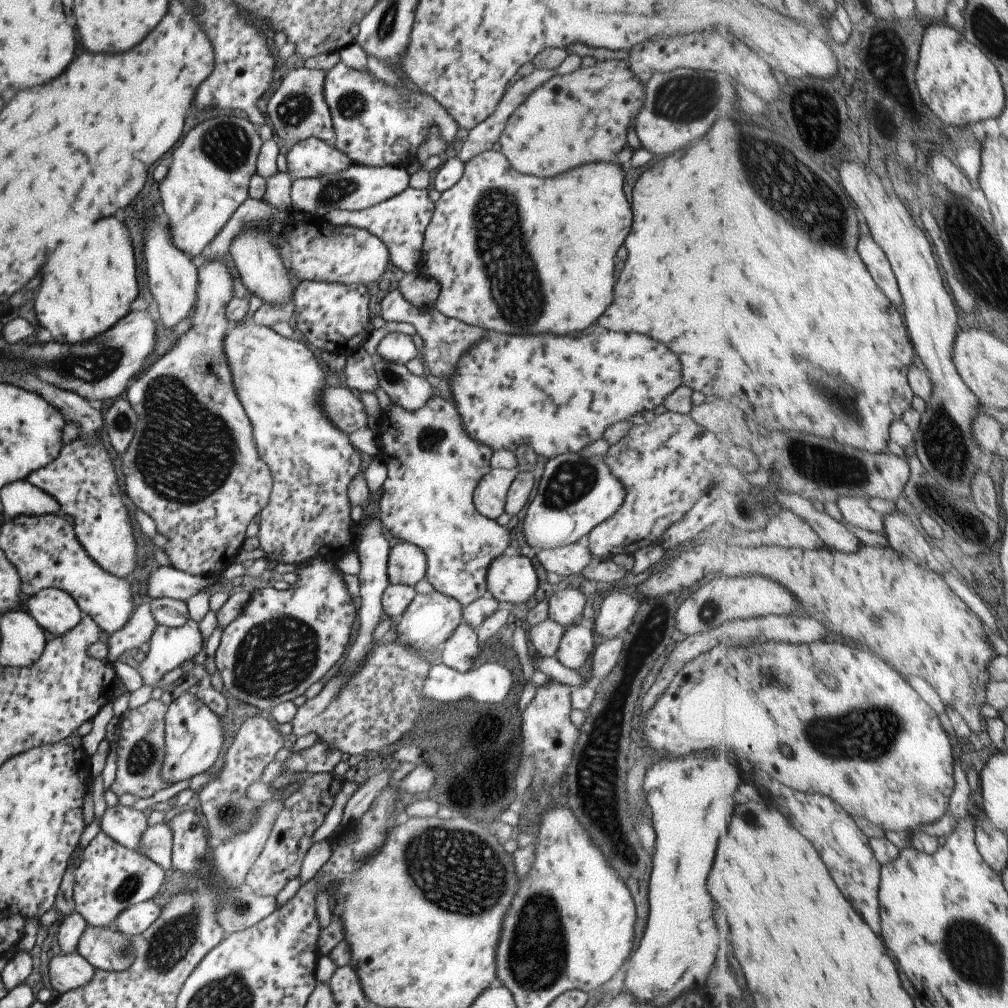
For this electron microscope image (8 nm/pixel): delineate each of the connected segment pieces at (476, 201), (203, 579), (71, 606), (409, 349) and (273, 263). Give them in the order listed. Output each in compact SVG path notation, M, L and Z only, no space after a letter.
M486 150L464 163L463 174L460 180L451 188L441 192L440 198L435 202L432 218L424 230L422 252L418 260L418 272L440 284L440 294L434 306L444 316L461 320L466 324L476 324L486 330L504 332L504 334L554 334L554 336L568 336L586 330L594 324L606 308L614 300L614 256L616 250L622 246L624 238L632 226L632 210L622 190L622 170L616 164L584 164L584 168L574 168L564 176L556 176L550 180L542 180L536 176L518 172L512 168L508 159L501 151Z
M159 566L146 579L147 596L152 600L170 598L184 602L191 600L200 590L210 588L216 579L217 576L192 576L169 566Z
M43 588L23 602L26 612L36 620L42 630L61 637L82 620L78 603L68 592L57 588Z
M391 332L380 341L377 347L377 356L390 364L406 364L418 356L418 348L410 335Z
M252 226L250 230L244 230L240 236L233 238L229 251L240 274L242 284L249 290L249 295L259 297L262 304L268 302L268 304L284 306L290 300L290 296L295 294L295 283L288 276L284 262L278 254L278 248L272 242L266 228Z

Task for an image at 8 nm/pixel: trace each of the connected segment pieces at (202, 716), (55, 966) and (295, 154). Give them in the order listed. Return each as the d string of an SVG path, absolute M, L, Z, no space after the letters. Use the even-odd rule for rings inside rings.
M182 694L168 706L164 715L166 754L160 766L160 776L164 784L170 786L176 782L200 776L202 772L206 772L213 764L216 764L216 760L222 754L224 736L226 736L223 717L222 710L206 706L193 694Z
M60 954L50 960L48 966L51 990L59 994L86 986L94 978L94 967L82 958L80 954Z
M314 137L298 141L285 156L287 173L292 180L318 178L342 172L353 165L342 150Z

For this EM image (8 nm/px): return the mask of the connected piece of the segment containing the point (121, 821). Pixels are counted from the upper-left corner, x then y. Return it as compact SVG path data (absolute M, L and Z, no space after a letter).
M118 805L107 806L100 818L101 831L122 846L140 848L144 830L148 828L147 815L133 807Z

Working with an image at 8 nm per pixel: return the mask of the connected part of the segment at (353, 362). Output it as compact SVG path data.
M364 346L346 357L345 375L349 388L357 393L374 393L379 386L374 366L375 357L370 355Z

